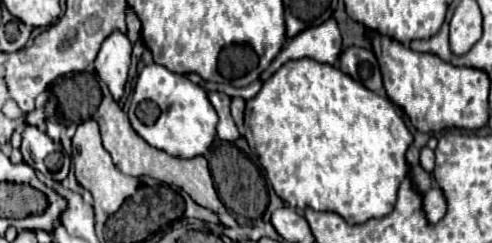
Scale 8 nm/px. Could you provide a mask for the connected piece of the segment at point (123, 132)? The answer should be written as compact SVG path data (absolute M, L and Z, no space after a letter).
M103 90L103 100L101 106L97 108L97 114L93 114L93 120L97 120L99 130L101 130L101 138L103 138L103 146L105 150L111 154L115 166L127 174L127 176L151 176L157 178L169 186L177 186L181 190L185 190L199 206L209 208L213 212L225 212L225 206L221 204L215 188L213 188L213 180L211 180L211 172L207 166L207 160L203 156L195 156L189 160L183 158L175 158L169 156L153 146L149 146L129 124L127 114L117 106L117 102L111 98L111 94L107 90Z

